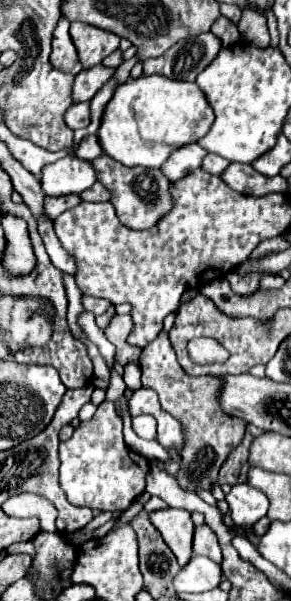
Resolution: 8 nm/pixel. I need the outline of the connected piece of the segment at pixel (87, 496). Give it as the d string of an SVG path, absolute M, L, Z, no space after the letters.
M103 401L93 419L81 423L73 437L59 445L59 459L61 487L73 505L85 505L97 511L125 511L145 491L149 461L125 445L123 421L109 401Z

